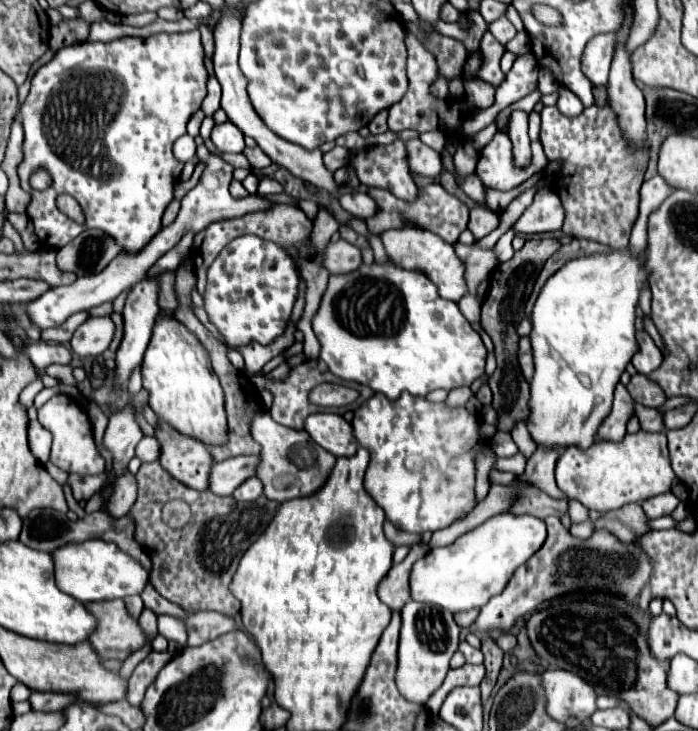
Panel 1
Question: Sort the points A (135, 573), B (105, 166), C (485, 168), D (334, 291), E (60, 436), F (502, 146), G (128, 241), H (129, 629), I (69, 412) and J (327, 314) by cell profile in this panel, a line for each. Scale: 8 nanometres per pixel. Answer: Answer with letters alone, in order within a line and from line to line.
A
B G
C F
D J
E I
H

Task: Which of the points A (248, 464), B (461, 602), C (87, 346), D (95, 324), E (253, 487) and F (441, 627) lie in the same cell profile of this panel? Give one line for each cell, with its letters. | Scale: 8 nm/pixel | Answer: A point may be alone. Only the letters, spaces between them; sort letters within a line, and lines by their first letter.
A
B
C D
E
F

